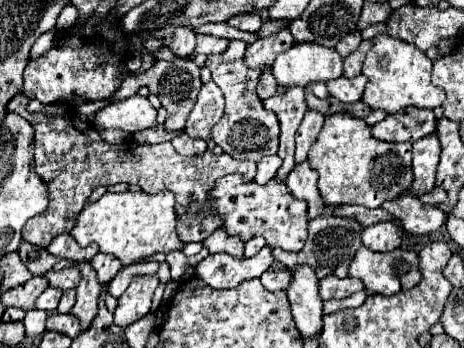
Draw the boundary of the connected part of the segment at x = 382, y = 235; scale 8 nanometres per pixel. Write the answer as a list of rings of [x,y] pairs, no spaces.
[[[378,222],[362,232],[362,244],[374,252],[390,252],[396,250],[402,242],[402,236],[394,222]]]

